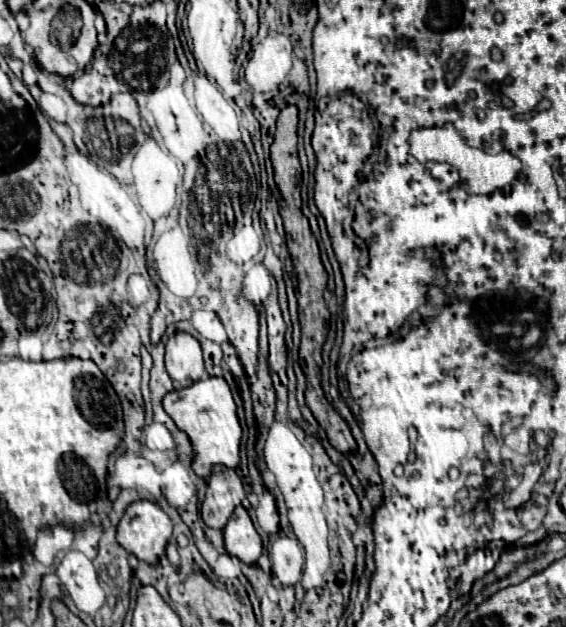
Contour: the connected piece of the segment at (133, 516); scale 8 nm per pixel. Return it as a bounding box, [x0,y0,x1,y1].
[117,500,173,564]

